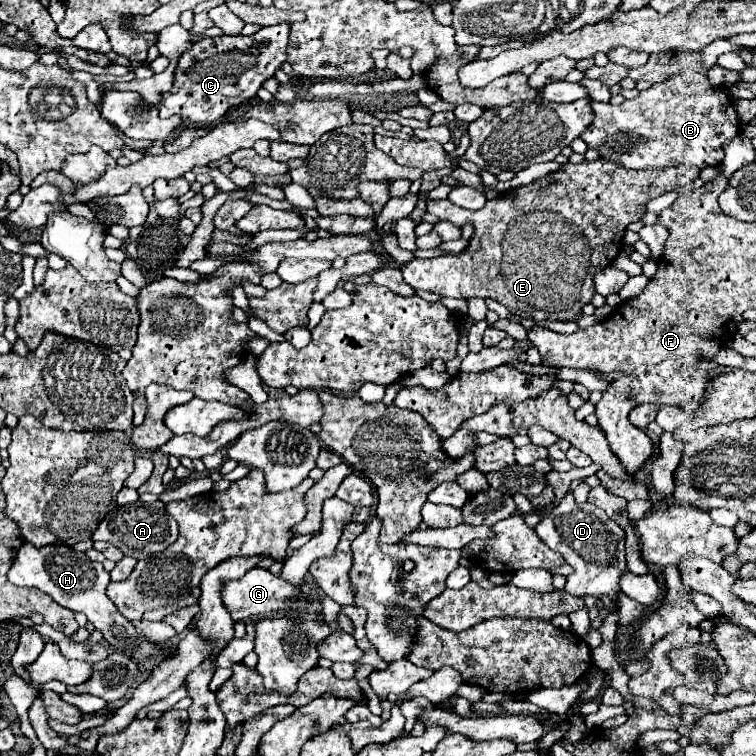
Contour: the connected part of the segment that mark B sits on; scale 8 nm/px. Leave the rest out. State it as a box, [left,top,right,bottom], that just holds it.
[580,73,740,169]

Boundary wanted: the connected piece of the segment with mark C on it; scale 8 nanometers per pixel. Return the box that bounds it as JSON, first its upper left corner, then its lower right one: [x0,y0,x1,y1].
[158,23,290,125]

